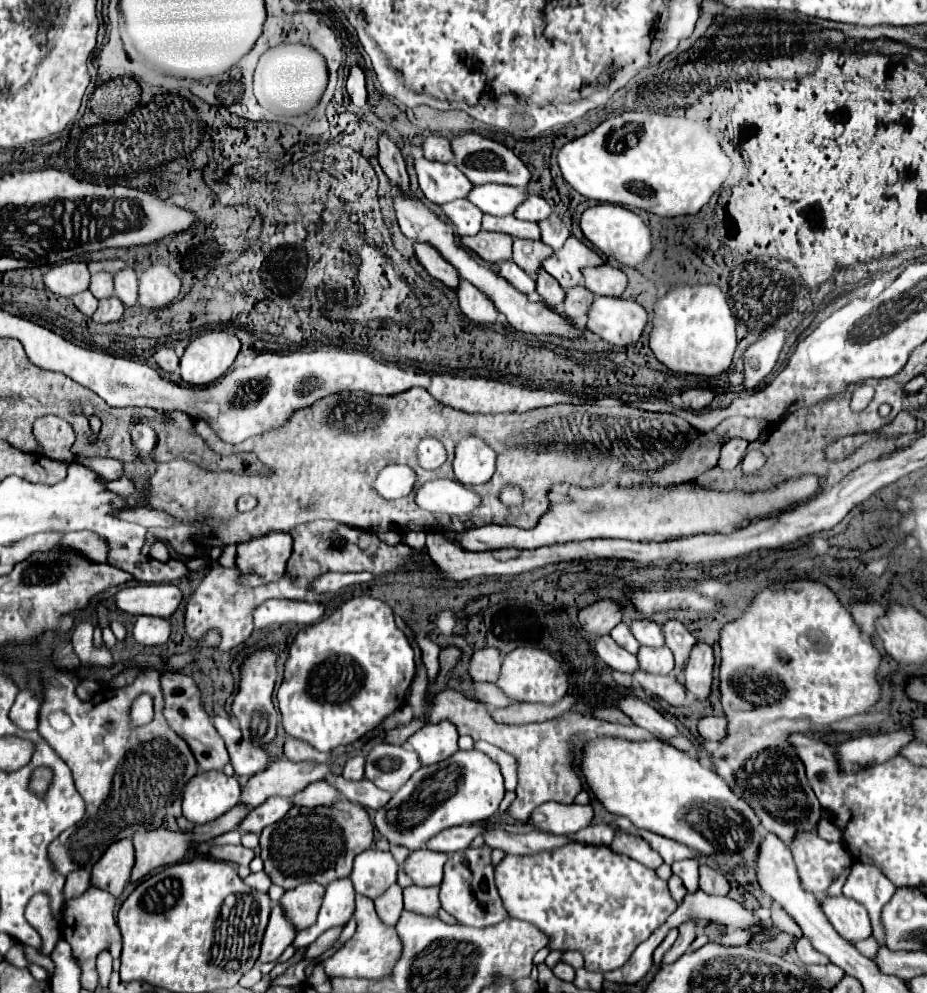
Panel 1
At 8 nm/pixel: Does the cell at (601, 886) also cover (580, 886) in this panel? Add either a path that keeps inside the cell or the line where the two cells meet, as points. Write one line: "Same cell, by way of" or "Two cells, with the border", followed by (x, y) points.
Same cell, by way of (600, 893)

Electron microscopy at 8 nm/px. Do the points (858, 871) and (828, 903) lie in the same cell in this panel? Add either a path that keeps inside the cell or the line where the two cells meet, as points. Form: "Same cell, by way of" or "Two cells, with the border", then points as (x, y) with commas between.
Two cells, with the border (843, 894), (847, 898), (857, 901), (859, 904), (862, 904), (866, 908), (866, 911), (868, 912), (871, 921), (873, 936)

